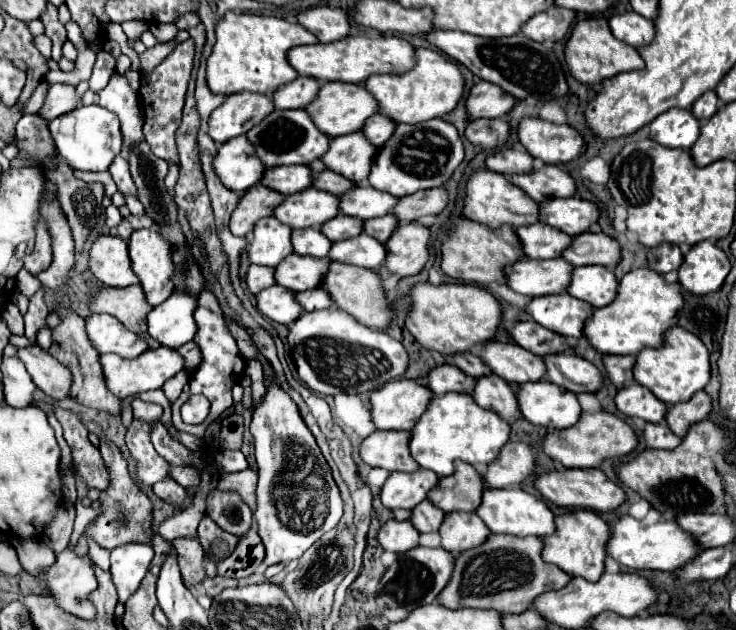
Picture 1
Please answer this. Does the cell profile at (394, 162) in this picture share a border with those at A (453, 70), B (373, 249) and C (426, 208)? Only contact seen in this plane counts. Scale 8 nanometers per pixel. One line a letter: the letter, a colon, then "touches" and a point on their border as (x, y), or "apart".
A: touches (422, 121)
B: apart
C: touches (422, 190)

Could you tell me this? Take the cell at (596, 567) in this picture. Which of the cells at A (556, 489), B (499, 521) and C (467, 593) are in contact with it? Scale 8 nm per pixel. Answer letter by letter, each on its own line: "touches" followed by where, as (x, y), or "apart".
A: touches (586, 509)
B: touches (554, 530)
C: touches (552, 563)

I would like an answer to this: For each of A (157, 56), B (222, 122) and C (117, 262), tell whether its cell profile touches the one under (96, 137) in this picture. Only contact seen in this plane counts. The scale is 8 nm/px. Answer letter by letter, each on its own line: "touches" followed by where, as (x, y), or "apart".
A: apart
B: apart
C: apart

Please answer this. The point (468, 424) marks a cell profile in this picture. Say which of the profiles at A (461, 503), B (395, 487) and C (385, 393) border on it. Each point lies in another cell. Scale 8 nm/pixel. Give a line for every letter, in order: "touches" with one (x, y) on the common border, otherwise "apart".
A: touches (454, 467)
B: touches (432, 471)
C: touches (422, 414)

